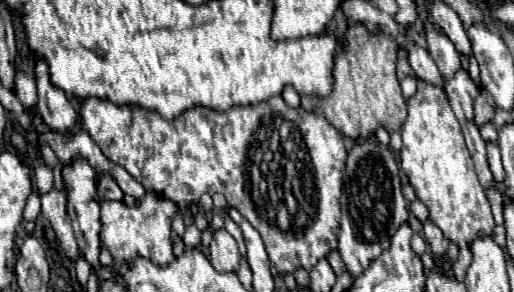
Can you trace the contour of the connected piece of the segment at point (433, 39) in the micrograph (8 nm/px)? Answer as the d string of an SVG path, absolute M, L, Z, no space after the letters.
M429 17L425 19L425 35L427 35L427 51L435 59L441 75L445 79L449 79L461 67L455 45L447 39L447 35L443 35L443 31L439 31L433 25L433 21Z

